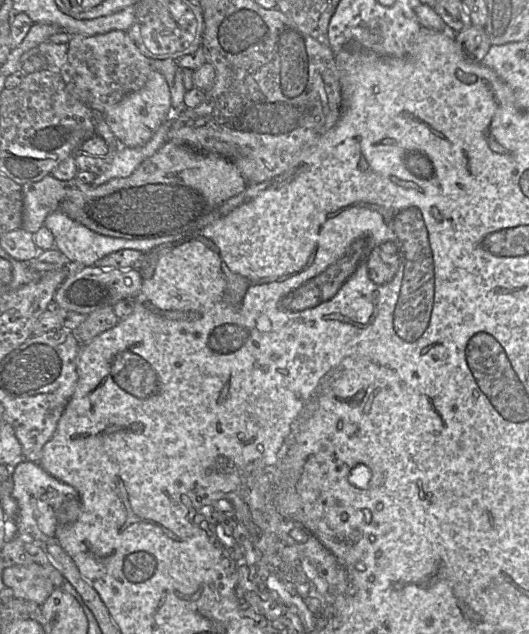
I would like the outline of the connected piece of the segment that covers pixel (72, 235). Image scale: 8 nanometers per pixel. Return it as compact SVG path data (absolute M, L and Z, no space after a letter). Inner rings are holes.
M54 211L50 213L45 218L44 226L52 232L55 238L54 248L64 254L68 262L73 263L77 267L93 266L99 259L119 250L132 249L147 252L163 243L172 241L170 239L156 238L124 239L102 235L72 220L61 211Z

